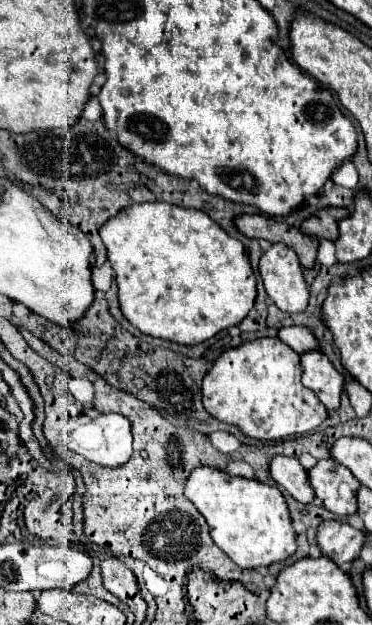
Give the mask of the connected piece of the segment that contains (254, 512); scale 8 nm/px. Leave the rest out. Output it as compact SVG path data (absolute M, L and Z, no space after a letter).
M202 466L190 474L186 482L186 498L194 502L200 514L208 520L216 546L222 548L240 568L270 566L296 552L296 532L292 528L288 504L276 486Z

